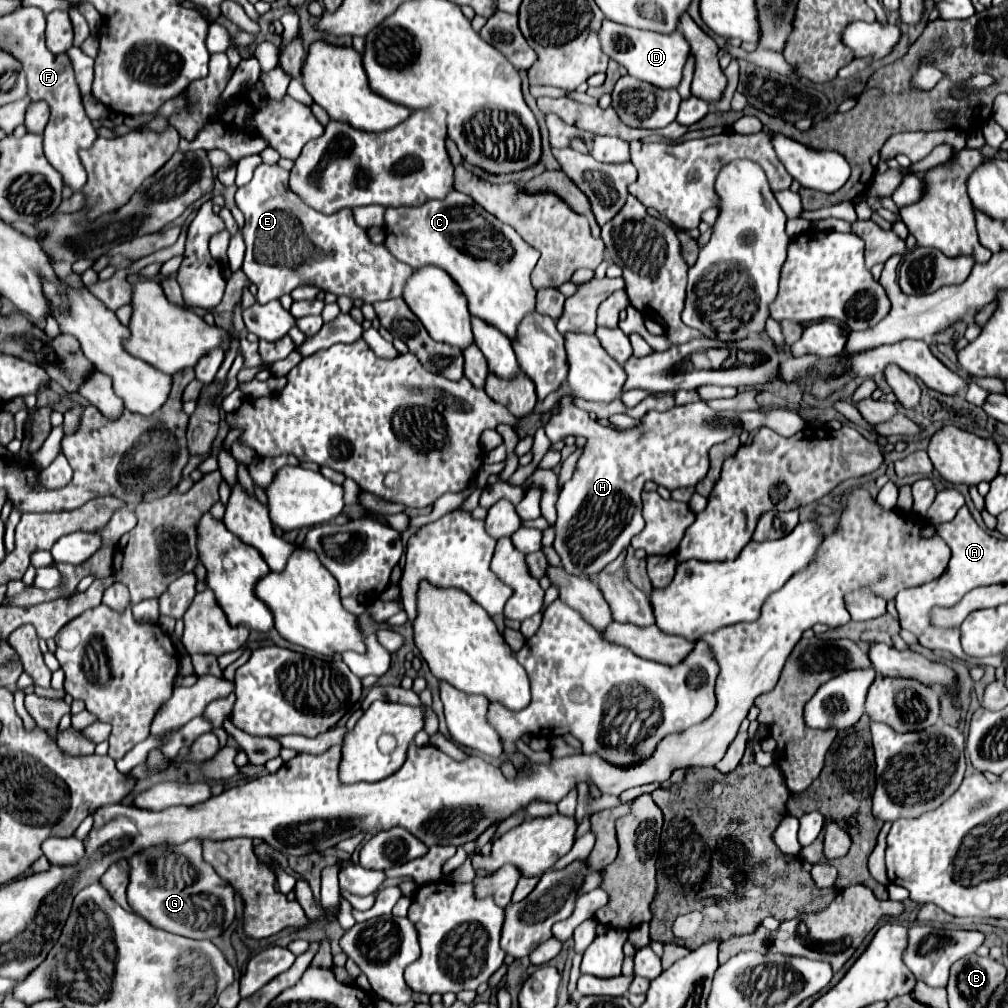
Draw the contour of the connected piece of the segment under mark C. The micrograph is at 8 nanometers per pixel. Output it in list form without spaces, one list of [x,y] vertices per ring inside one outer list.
[[[450,191],[442,201],[428,201],[420,207],[388,207],[386,209],[386,245],[396,259],[418,269],[426,265],[434,265],[444,269],[468,297],[468,309],[474,317],[498,327],[508,339],[518,337],[518,323],[526,317],[526,313],[536,311],[536,289],[532,287],[530,273],[536,267],[538,251],[522,241],[510,225],[504,225],[500,219],[494,219],[488,211],[484,211],[472,197]]]

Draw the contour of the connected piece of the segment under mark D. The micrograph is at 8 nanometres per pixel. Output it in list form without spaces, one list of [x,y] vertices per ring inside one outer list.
[[[606,19],[600,29],[600,41],[602,41],[604,53],[610,59],[618,61],[622,67],[626,67],[628,75],[632,75],[640,81],[646,81],[654,87],[678,89],[678,85],[682,81],[682,69],[690,57],[690,45],[680,31],[674,31],[670,35],[660,35],[660,33],[652,33],[652,31],[632,29],[632,27]]]

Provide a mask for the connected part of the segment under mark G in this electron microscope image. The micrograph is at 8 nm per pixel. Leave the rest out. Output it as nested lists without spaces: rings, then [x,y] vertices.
[[[190,839],[182,845],[154,845],[134,853],[128,859],[130,883],[128,903],[154,927],[188,939],[220,937],[236,919],[234,887],[226,883],[202,857],[202,839]]]

